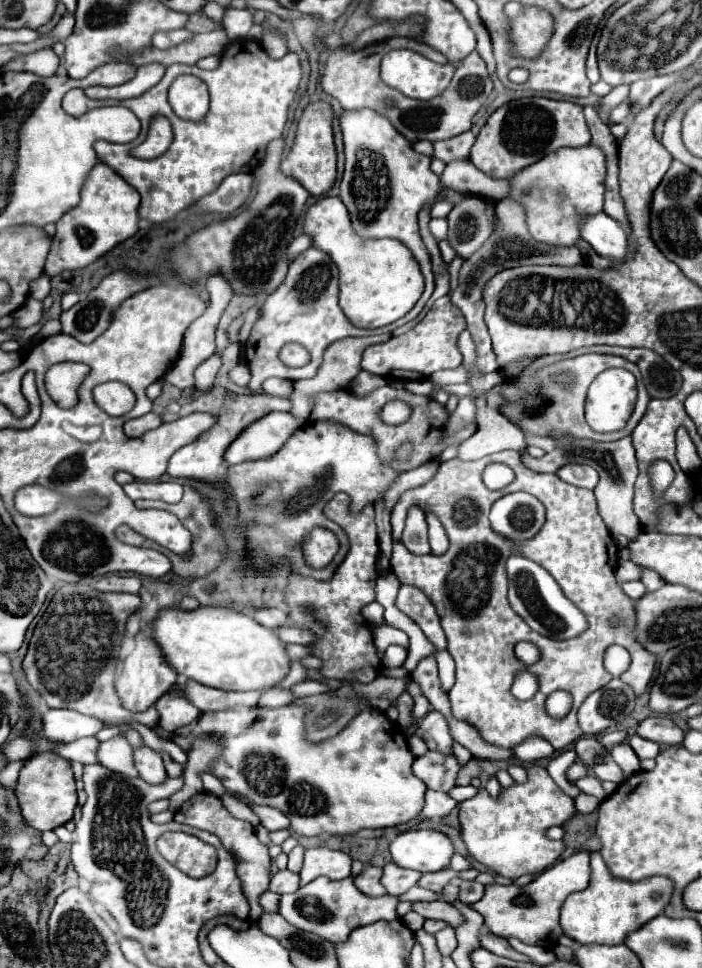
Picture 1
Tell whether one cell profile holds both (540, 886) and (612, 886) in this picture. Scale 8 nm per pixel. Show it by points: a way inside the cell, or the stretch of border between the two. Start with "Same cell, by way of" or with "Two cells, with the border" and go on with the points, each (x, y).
Two cells, with the border (564, 934), (563, 928), (560, 924), (561, 907), (563, 906), (563, 903), (573, 893), (586, 889), (586, 886), (589, 884), (591, 876), (590, 853)

